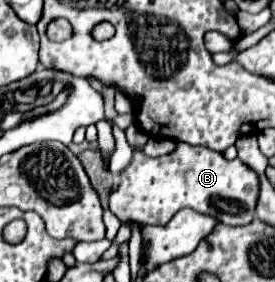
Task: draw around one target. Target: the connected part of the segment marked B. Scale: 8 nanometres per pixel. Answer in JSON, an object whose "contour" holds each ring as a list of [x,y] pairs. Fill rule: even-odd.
{"contour":[[[177,142],[177,148],[159,158],[147,158],[133,148],[133,160],[121,174],[119,188],[111,194],[109,208],[121,220],[137,220],[141,224],[167,224],[177,210],[191,208],[199,214],[217,218],[229,226],[245,226],[257,216],[259,174],[239,158],[227,160],[221,152],[205,146],[189,146]]]}

